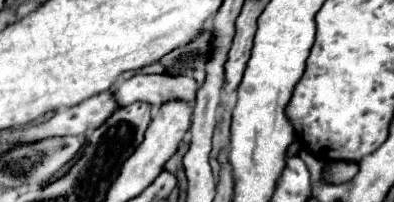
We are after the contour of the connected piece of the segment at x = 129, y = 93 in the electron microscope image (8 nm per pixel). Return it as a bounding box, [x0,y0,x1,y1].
[113,74,197,108]

